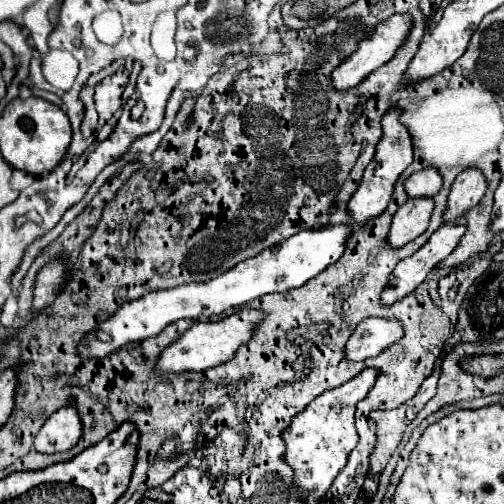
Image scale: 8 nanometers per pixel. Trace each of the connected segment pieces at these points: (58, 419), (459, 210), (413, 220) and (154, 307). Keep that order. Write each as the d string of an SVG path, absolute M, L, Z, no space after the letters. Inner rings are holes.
M64 406L56 410L40 428L40 432L34 438L34 448L44 454L64 452L78 442L80 434L82 434L82 424L76 408Z
M472 168L458 174L448 194L448 204L442 216L442 224L456 226L458 220L480 202L484 192L486 192L486 178L480 176L478 170Z
M416 198L408 200L392 218L392 226L388 232L388 244L392 248L402 248L414 238L418 238L426 228L430 220L430 212L434 208L434 202L430 198Z
M326 226L320 230L304 230L284 240L282 244L260 252L258 256L236 264L234 268L222 272L220 276L208 282L190 282L190 284L182 284L170 290L146 292L142 298L120 306L108 320L100 322L92 332L88 332L86 338L78 344L78 356L82 358L110 356L122 346L126 346L128 342L140 342L144 338L156 336L164 326L176 320L210 318L210 316L226 312L228 308L250 302L258 296L298 288L342 256L348 234L350 230L346 226Z

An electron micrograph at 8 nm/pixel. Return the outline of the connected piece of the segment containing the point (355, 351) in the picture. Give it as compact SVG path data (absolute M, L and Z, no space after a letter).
M366 318L362 320L346 342L346 360L366 360L378 356L384 348L402 338L404 330L398 320Z

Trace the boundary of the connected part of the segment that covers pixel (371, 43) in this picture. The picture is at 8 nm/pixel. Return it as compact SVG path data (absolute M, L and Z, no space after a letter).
M392 16L390 20L376 26L374 34L362 40L358 50L332 72L332 82L338 90L358 86L372 70L388 62L394 52L404 44L410 30L410 16Z

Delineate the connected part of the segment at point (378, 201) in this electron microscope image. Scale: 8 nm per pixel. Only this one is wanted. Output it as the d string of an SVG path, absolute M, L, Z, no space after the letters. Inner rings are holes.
M388 110L384 114L384 118L382 118L382 132L384 134L382 134L382 140L376 146L376 156L366 166L362 182L360 182L360 186L356 188L356 192L352 194L352 198L348 202L348 214L352 216L352 220L358 226L366 226L368 220L380 216L386 210L386 206L392 198L394 182L406 170L406 166L412 162L412 140L410 140L408 130L398 122L398 114L400 114L398 110Z

